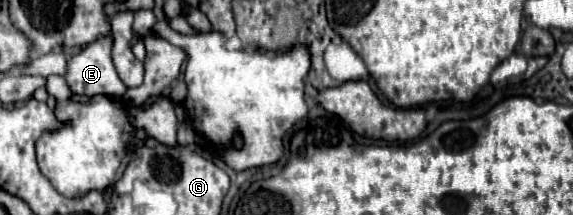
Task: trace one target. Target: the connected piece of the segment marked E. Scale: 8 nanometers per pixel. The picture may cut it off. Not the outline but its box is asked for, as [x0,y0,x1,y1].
[65,37,127,99]

